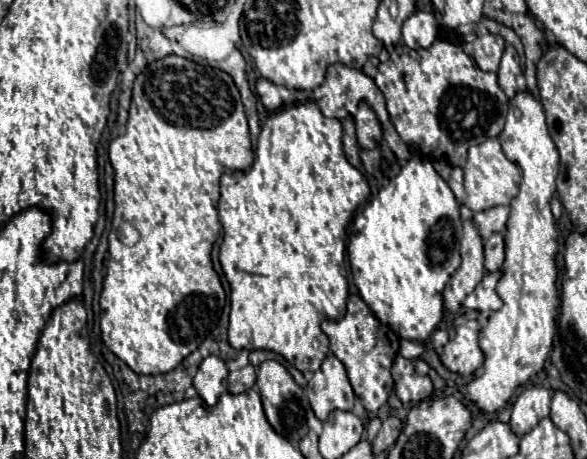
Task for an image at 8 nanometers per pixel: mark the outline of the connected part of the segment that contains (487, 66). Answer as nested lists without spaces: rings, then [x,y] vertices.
[[[484,34],[484,36],[478,36],[474,42],[466,42],[462,48],[464,48],[464,52],[468,56],[472,56],[476,60],[480,70],[484,70],[484,72],[498,72],[500,58],[504,54],[506,42],[504,42],[502,36]]]

